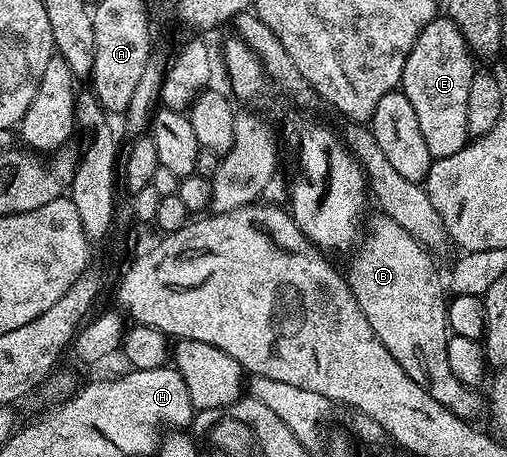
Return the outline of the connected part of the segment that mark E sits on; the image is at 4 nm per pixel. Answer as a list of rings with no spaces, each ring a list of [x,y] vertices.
[[[447,16],[432,18],[419,32],[407,64],[403,64],[401,93],[411,100],[427,152],[435,158],[452,156],[471,140],[467,124],[467,96],[470,91],[475,59],[459,28]]]

